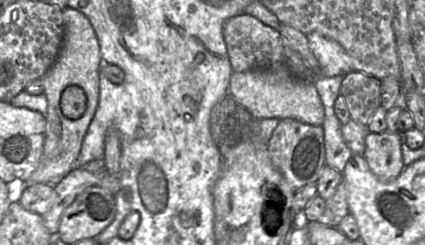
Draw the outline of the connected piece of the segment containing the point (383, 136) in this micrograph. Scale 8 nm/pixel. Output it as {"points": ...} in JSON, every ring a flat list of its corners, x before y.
{"points":[[388,131,369,132,366,135,362,156,380,181,390,181,404,169,401,142,402,139,397,133]]}

